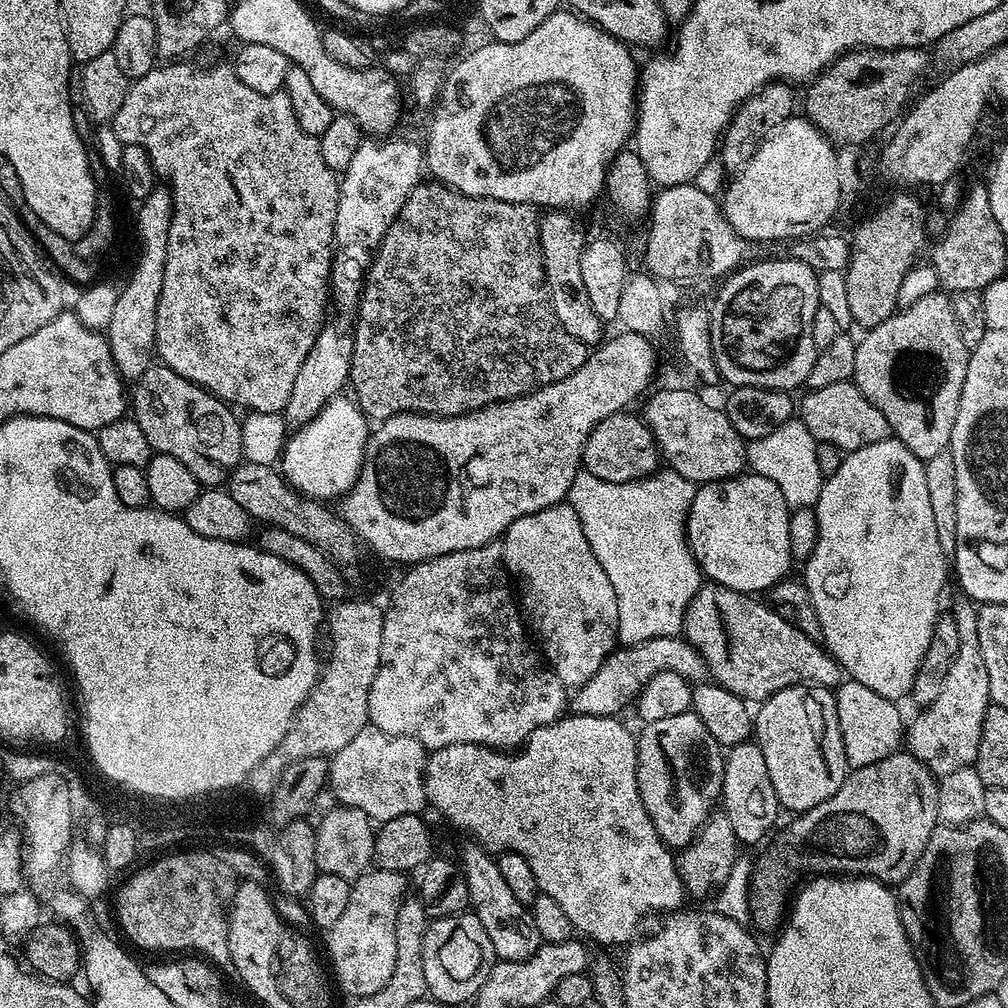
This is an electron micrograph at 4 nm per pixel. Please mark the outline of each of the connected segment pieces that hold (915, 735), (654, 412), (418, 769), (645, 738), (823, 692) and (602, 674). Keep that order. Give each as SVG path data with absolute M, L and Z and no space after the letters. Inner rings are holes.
M960 598L950 608L954 623L958 626L958 654L954 654L954 662L950 662L950 671L942 682L942 694L928 708L917 711L916 721L906 728L906 748L918 762L927 766L937 778L946 774L954 774L954 770L973 767L978 758L978 746L982 738L984 715L989 706L990 678L986 678L986 662L982 659L982 646L978 646L977 605L967 598Z
M664 388L647 397L642 419L671 471L695 484L709 484L741 475L746 468L746 441L734 430L723 407L707 404L688 388ZM653 395L653 396L652 396ZM652 396L652 397L651 397Z
M366 727L358 730L356 737L348 746L331 757L328 769L330 790L336 795L337 801L346 806L354 806L362 810L374 822L383 822L390 818L402 818L402 814L423 813L428 804L428 795L424 789L424 767L428 765L429 753L418 742L402 734L386 734L386 730Z
M691 710L682 714L673 714L671 718L661 718L659 722L644 724L641 729L641 732L638 732L636 736L636 769L638 770L638 788L642 794L642 804L646 806L646 814L650 814L650 818L654 822L654 830L658 830L662 842L668 845L669 849L679 850L687 846L691 840L695 840L696 835L700 833L700 827L708 821L714 809L721 803L722 797L720 791L722 790L722 782L724 781L724 762L726 756L719 742L714 738L714 734L710 734L710 730L706 730L706 726L702 726L702 718L698 718L695 712Z
M795 684L786 690L778 690L778 694L755 709L754 743L762 750L762 758L766 758L766 771L770 773L774 794L778 794L781 809L788 814L805 812L818 806L818 802L826 802L830 794L838 794L850 771L846 750L842 746L842 730L838 730L836 698L830 688Z
M680 636L650 638L641 644L620 646L609 652L602 666L585 684L581 684L570 696L570 708L578 716L621 715L624 707L631 705L654 674L673 672L682 674L689 682L700 682L709 675L706 662L695 646Z

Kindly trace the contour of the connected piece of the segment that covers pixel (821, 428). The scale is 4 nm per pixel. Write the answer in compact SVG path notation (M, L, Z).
M852 380L833 382L830 386L805 393L804 401L798 404L798 418L819 443L832 444L841 453L847 454L862 446L889 439L890 429L882 410L878 410L878 406L874 406L874 402L870 402Z

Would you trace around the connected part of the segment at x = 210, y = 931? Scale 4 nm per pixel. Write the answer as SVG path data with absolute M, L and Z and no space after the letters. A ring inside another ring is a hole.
M208 850L202 853L181 852L177 859L164 860L164 863L156 864L156 867L143 875L133 871L124 882L128 888L119 889L115 893L116 916L120 919L121 930L138 947L149 948L152 952L184 952L187 948L193 948L196 951L193 953L207 958L213 965L229 963L228 910L232 907L238 877L232 873L226 861L211 856Z

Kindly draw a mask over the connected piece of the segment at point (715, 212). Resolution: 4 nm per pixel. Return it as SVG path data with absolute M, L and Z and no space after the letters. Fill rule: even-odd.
M693 183L660 188L646 217L648 233L644 236L644 264L651 275L661 282L667 280L716 280L727 277L745 263L749 241L744 240L726 222L716 196L704 194Z

